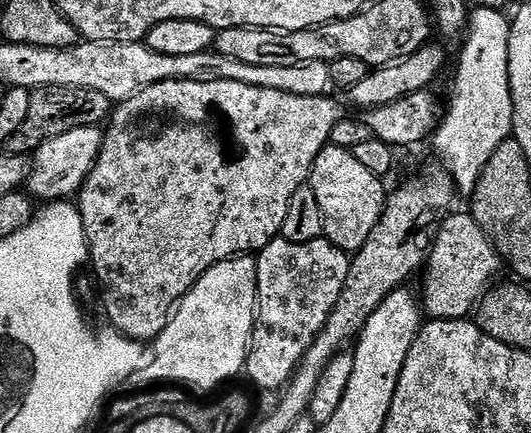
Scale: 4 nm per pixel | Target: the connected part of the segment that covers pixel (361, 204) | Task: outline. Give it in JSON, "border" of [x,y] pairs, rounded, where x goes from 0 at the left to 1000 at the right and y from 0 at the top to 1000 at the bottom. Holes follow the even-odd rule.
{"border":[[[625,333],[608,339],[578,402],[580,427],[589,432],[593,462],[621,515],[650,522],[650,550],[665,573],[680,568],[718,506],[725,448],[697,386],[676,376],[667,358],[644,337]],[[584,400],[584,402],[582,402]]]}

